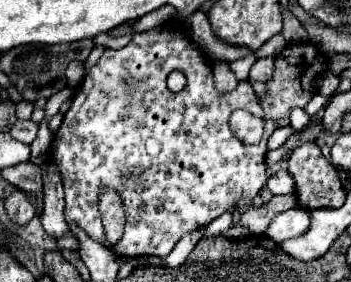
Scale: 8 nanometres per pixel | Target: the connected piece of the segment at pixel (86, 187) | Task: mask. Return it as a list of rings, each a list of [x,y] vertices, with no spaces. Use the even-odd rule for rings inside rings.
[[[160,26],[160,28],[154,28],[154,30],[148,30],[148,32],[140,32],[140,34],[134,34],[134,38],[130,40],[128,46],[120,48],[120,50],[110,50],[106,48],[102,58],[98,60],[96,66],[92,66],[92,70],[88,70],[84,82],[80,84],[80,88],[76,90],[74,98],[72,98],[72,108],[64,114],[64,122],[60,126],[60,130],[54,134],[54,142],[50,146],[50,158],[54,158],[54,162],[60,166],[60,172],[62,172],[62,180],[64,184],[65,195],[65,210],[64,215],[66,220],[76,220],[90,238],[94,238],[96,242],[102,242],[104,240],[104,234],[102,234],[102,220],[100,220],[100,214],[98,214],[98,194],[104,190],[104,188],[114,188],[122,200],[124,200],[124,210],[126,210],[126,222],[130,224],[130,228],[124,228],[124,236],[122,240],[114,246],[114,254],[116,256],[122,256],[122,258],[136,258],[136,256],[168,256],[170,250],[174,248],[174,244],[188,232],[192,230],[198,230],[206,224],[210,224],[214,218],[218,218],[220,214],[224,214],[226,210],[236,210],[244,204],[248,204],[258,192],[260,188],[264,186],[266,182],[266,142],[270,138],[270,134],[276,130],[276,124],[272,120],[264,120],[266,124],[266,132],[262,136],[262,140],[258,144],[252,144],[252,146],[246,146],[242,144],[232,132],[230,132],[230,126],[228,126],[228,118],[234,110],[248,110],[250,114],[254,116],[264,116],[264,110],[262,106],[258,104],[256,100],[256,94],[252,90],[252,86],[248,82],[240,82],[236,90],[228,92],[228,94],[218,94],[216,88],[214,88],[214,80],[212,80],[212,68],[210,64],[206,62],[206,58],[202,56],[200,48],[196,46],[194,40],[190,40],[190,36],[186,32],[182,32],[180,28],[170,28],[170,26]],[[172,70],[180,70],[186,74],[186,88],[178,94],[170,92],[168,86],[166,86],[166,76],[172,72]]]

